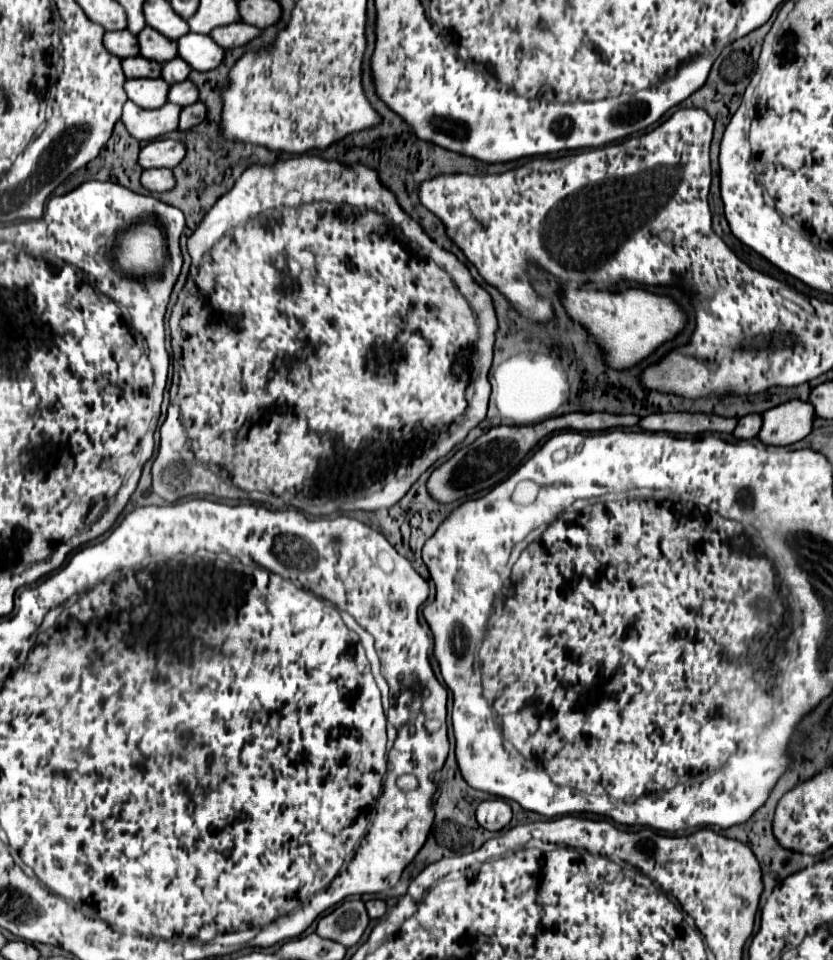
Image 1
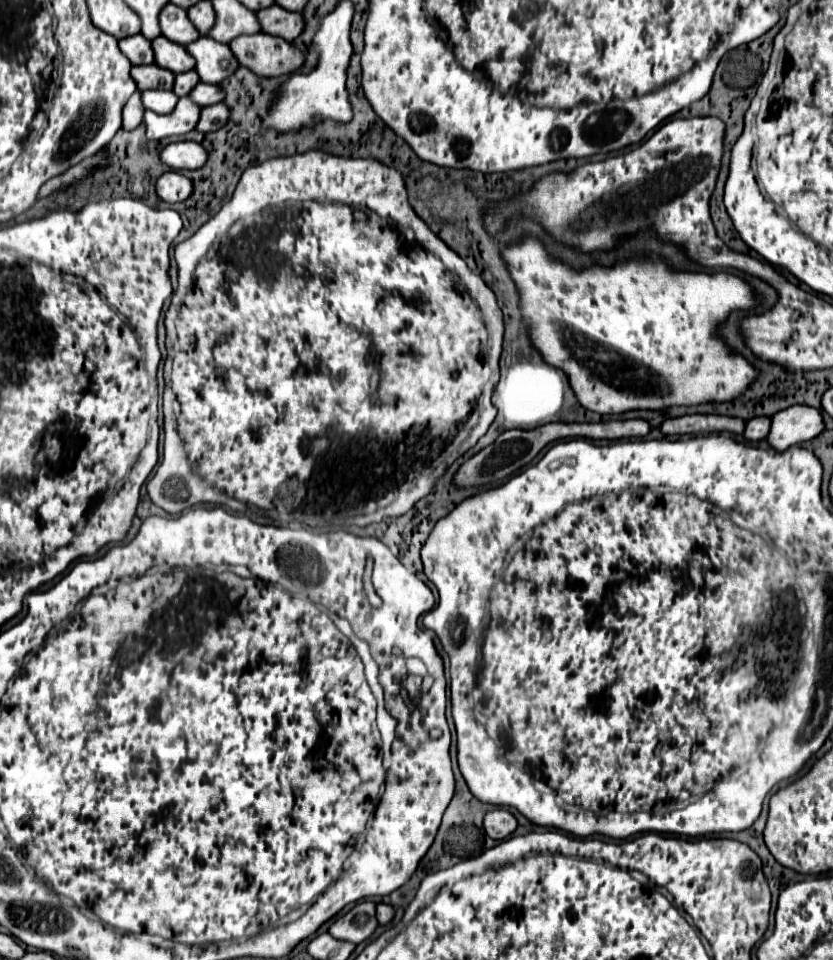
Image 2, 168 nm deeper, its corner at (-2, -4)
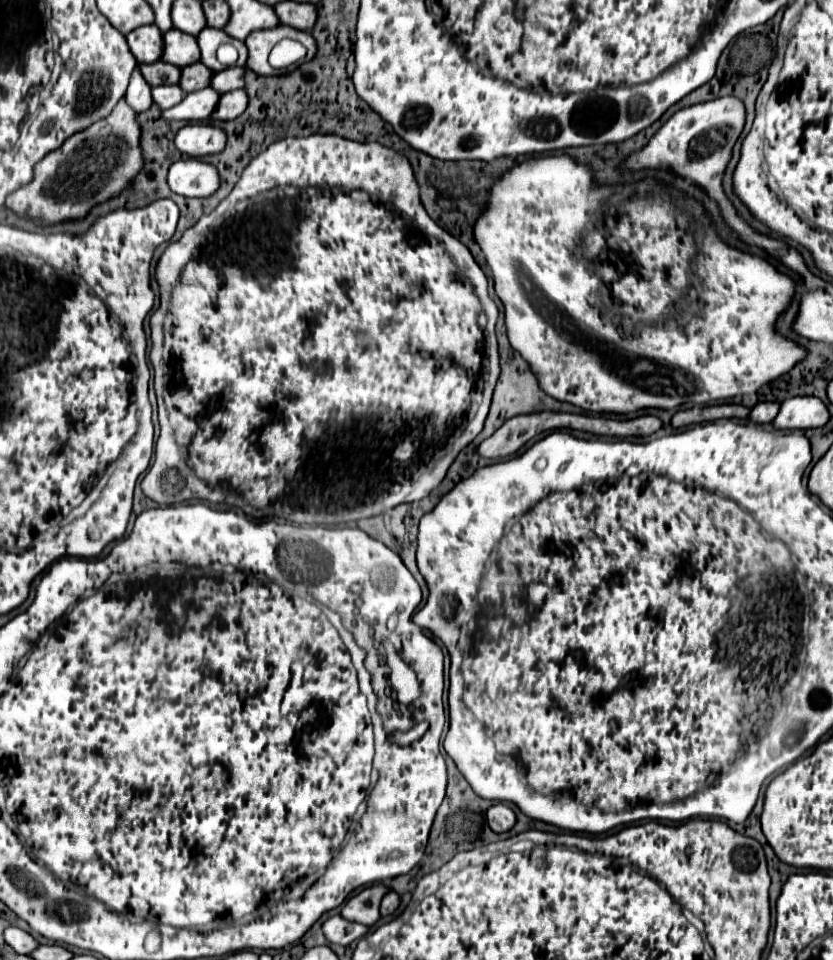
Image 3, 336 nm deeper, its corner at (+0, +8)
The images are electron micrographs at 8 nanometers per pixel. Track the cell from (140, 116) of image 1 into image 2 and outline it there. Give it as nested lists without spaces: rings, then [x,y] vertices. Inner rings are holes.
[[[182,97],[176,109],[168,115],[144,111],[142,123],[146,125],[146,137],[152,141],[158,141],[164,137],[190,133],[196,127],[198,119],[200,119],[200,105],[192,103],[188,97]]]

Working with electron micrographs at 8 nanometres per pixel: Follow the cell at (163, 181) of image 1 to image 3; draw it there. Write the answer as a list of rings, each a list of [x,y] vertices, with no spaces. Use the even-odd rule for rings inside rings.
[[[180,159],[168,171],[168,185],[184,197],[210,197],[220,187],[218,169],[200,159]]]

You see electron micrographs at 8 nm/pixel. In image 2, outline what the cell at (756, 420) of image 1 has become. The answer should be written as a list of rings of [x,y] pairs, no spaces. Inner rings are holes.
[[[754,417],[746,423],[744,439],[746,441],[762,441],[762,439],[766,439],[768,431],[770,431],[770,417]]]

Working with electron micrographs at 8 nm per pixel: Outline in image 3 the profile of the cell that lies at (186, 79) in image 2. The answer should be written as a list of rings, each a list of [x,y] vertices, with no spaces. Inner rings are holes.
[[[194,63],[182,69],[182,79],[180,79],[180,87],[184,93],[192,93],[198,89],[204,89],[210,85],[210,77],[214,71],[210,71],[206,65],[202,63]]]

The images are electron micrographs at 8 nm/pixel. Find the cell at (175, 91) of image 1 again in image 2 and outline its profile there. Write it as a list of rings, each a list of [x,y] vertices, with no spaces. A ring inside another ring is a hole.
[[[198,83],[190,95],[188,95],[196,105],[214,105],[214,103],[220,103],[224,99],[224,91],[218,87],[218,85],[210,85],[210,83]]]

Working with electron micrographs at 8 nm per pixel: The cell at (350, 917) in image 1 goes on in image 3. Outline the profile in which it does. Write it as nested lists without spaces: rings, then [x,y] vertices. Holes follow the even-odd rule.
[[[382,883],[366,887],[364,891],[354,895],[352,899],[348,899],[348,903],[342,907],[342,917],[362,923],[362,925],[374,925],[380,917],[380,911],[378,911],[380,901],[388,891],[390,891],[390,887],[386,887]]]

